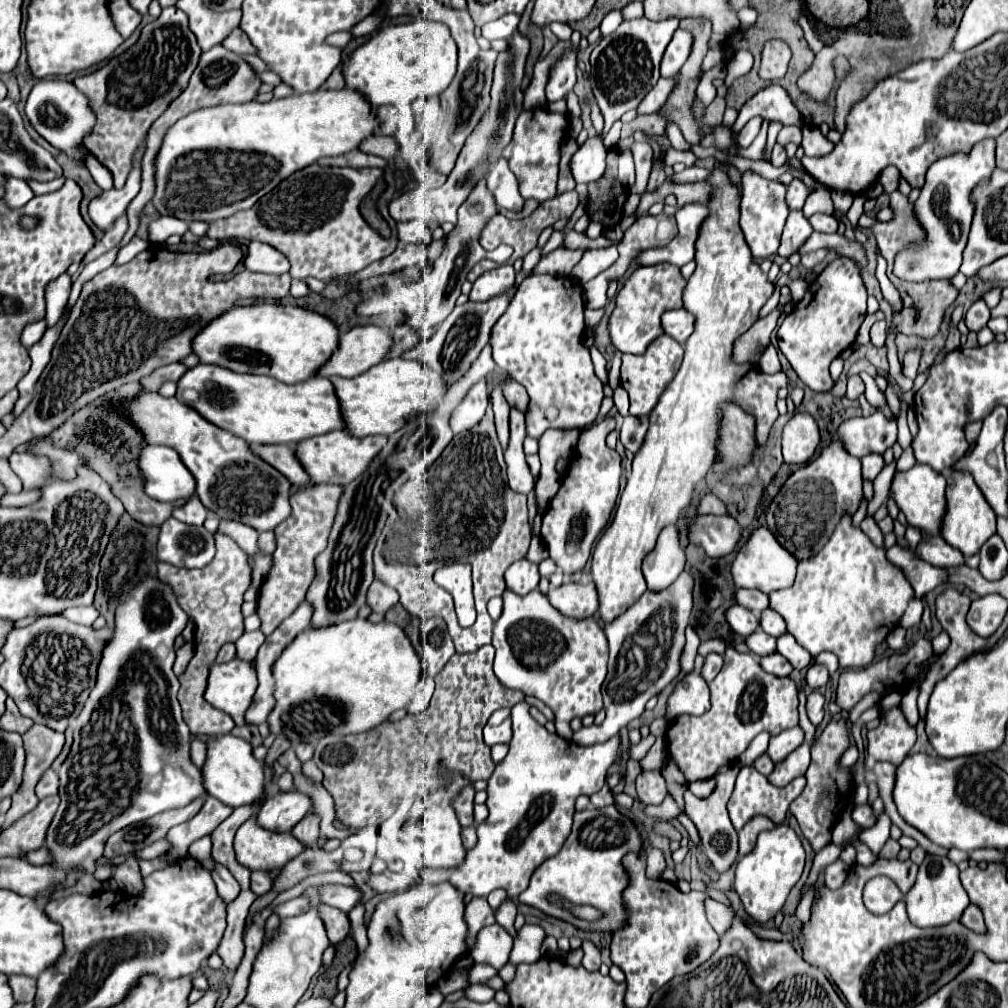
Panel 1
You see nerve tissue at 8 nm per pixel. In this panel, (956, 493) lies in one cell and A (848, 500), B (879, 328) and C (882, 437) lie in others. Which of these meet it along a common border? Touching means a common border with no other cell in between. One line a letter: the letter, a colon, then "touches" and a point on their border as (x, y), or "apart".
A: apart
B: apart
C: apart

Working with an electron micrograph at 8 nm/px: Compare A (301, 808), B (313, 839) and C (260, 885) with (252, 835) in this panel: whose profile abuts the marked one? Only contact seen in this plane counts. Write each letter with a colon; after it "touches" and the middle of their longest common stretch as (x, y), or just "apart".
A: touches (267, 828)
B: touches (297, 840)
C: touches (264, 871)

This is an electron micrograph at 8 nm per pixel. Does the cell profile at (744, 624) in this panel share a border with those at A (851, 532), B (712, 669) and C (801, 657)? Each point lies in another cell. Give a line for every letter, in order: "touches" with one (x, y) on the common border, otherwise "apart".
A: apart
B: apart
C: apart

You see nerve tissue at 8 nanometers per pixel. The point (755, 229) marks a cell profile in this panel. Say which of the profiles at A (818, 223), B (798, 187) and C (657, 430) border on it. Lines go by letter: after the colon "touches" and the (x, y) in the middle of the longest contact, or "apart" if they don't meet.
A: apart
B: touches (786, 199)
C: touches (741, 228)

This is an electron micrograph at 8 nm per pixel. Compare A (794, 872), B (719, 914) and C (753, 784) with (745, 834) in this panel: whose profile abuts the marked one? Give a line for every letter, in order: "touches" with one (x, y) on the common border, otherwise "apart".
A: touches (756, 840)
B: apart
C: touches (754, 816)

